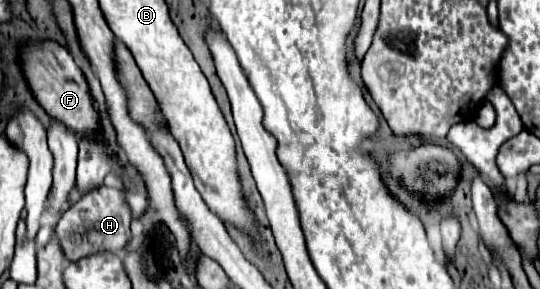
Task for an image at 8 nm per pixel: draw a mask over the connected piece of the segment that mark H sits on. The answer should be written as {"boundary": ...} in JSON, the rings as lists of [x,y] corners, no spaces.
{"boundary":[[[102,185],[82,195],[82,199],[62,215],[60,223],[56,225],[56,237],[68,261],[78,261],[82,257],[90,257],[90,255],[104,253],[104,251],[116,253],[124,249],[128,241],[132,239],[130,221],[132,221],[130,207],[124,199],[124,193],[120,189]]]}

